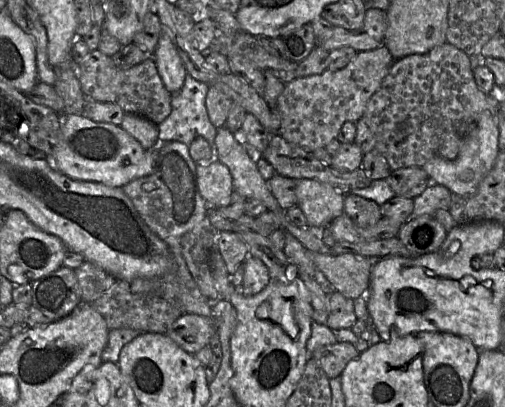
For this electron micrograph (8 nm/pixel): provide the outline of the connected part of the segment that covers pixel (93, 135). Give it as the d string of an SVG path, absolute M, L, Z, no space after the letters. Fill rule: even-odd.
M84 113L61 115L59 141L46 159L57 171L74 180L122 187L152 173L161 143L167 142L156 142L153 148L144 149L120 125L94 121Z

